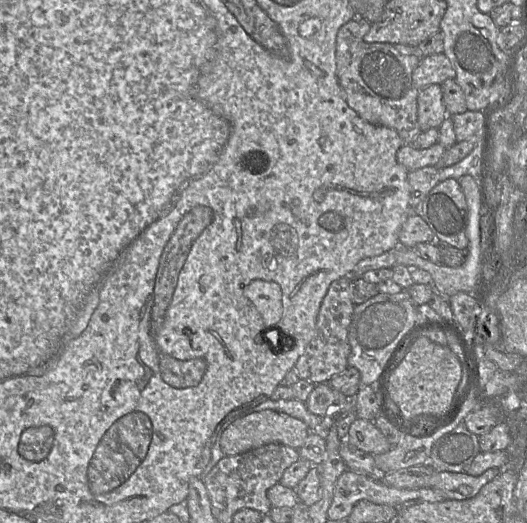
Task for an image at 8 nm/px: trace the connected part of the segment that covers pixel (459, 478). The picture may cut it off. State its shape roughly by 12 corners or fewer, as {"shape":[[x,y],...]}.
{"shape":[[490,468],[479,476],[436,472],[431,487],[445,500],[475,497],[500,474]]}

